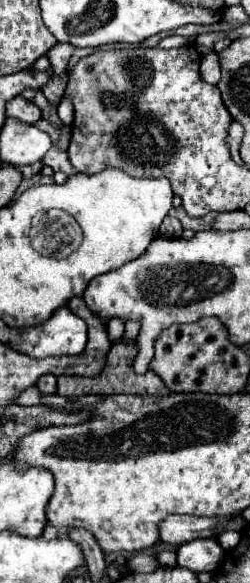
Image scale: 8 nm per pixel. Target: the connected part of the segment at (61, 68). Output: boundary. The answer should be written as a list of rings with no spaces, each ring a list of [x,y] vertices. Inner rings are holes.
[[[58,42],[58,44],[48,52],[48,58],[50,58],[50,66],[52,66],[52,74],[54,74],[54,76],[68,76],[68,60],[70,60],[70,56],[74,54],[74,50],[76,50],[76,46]]]

